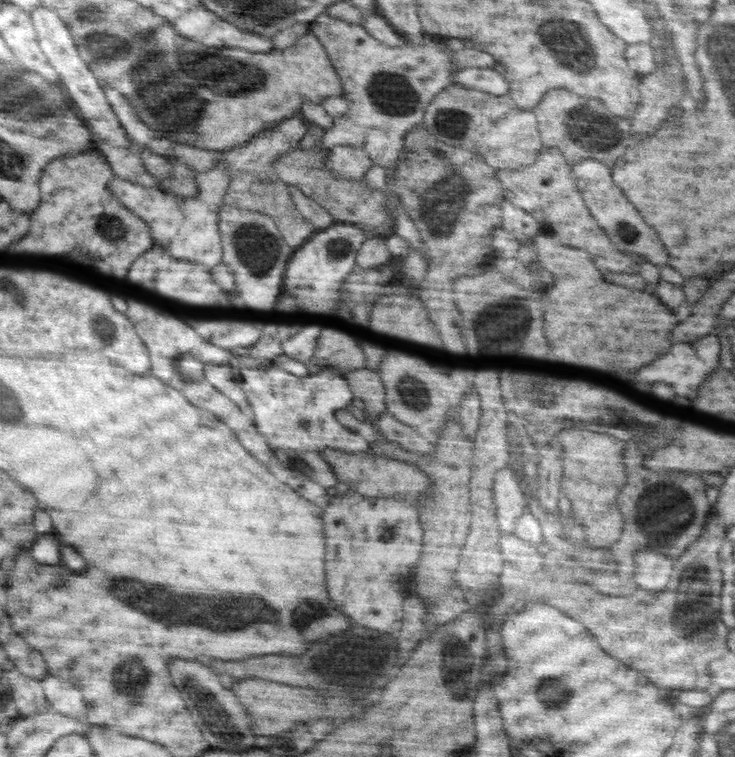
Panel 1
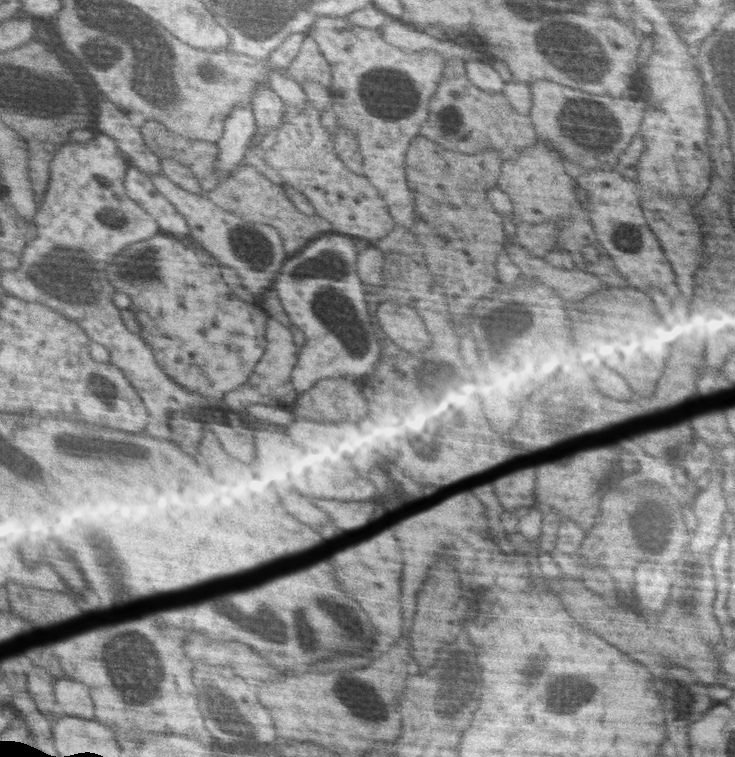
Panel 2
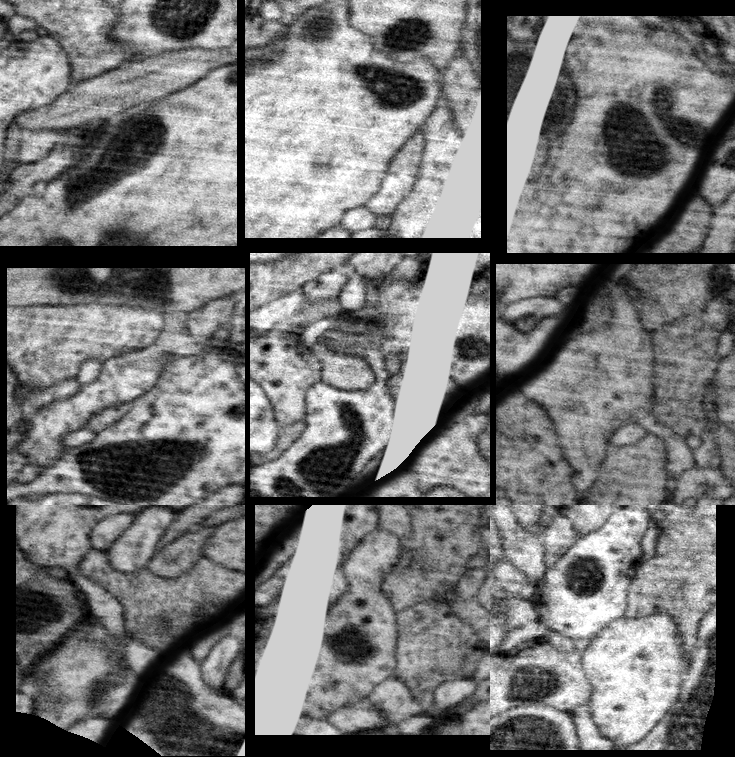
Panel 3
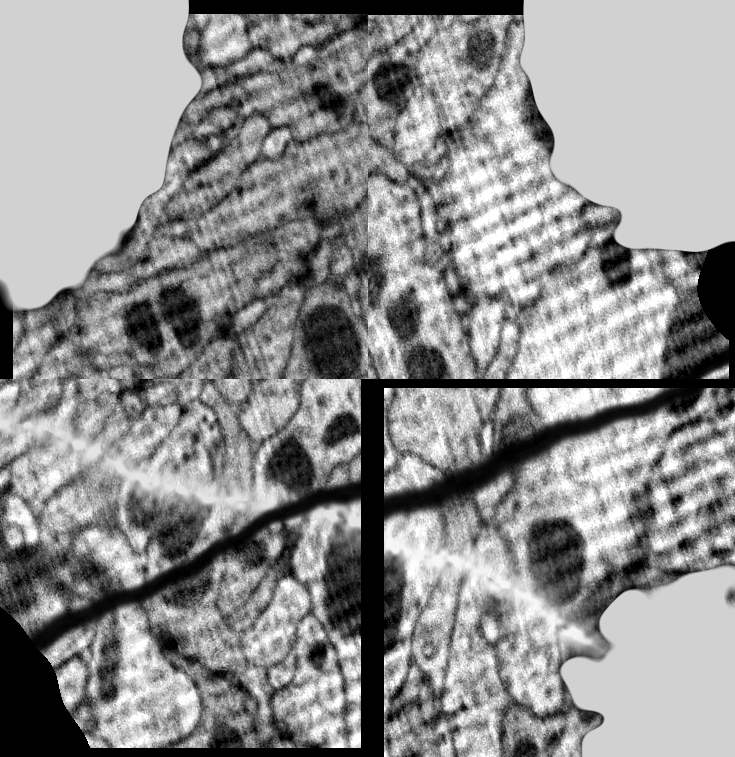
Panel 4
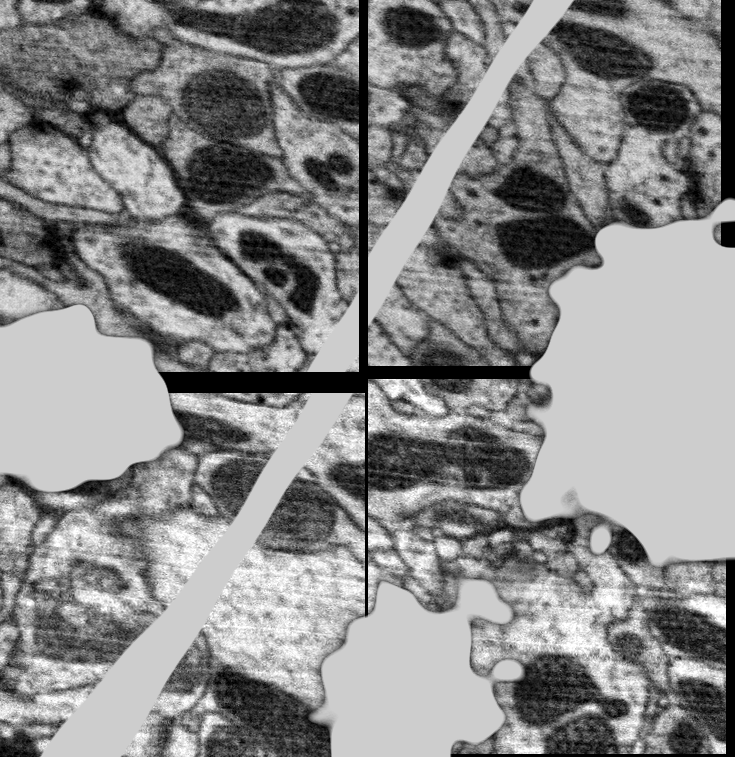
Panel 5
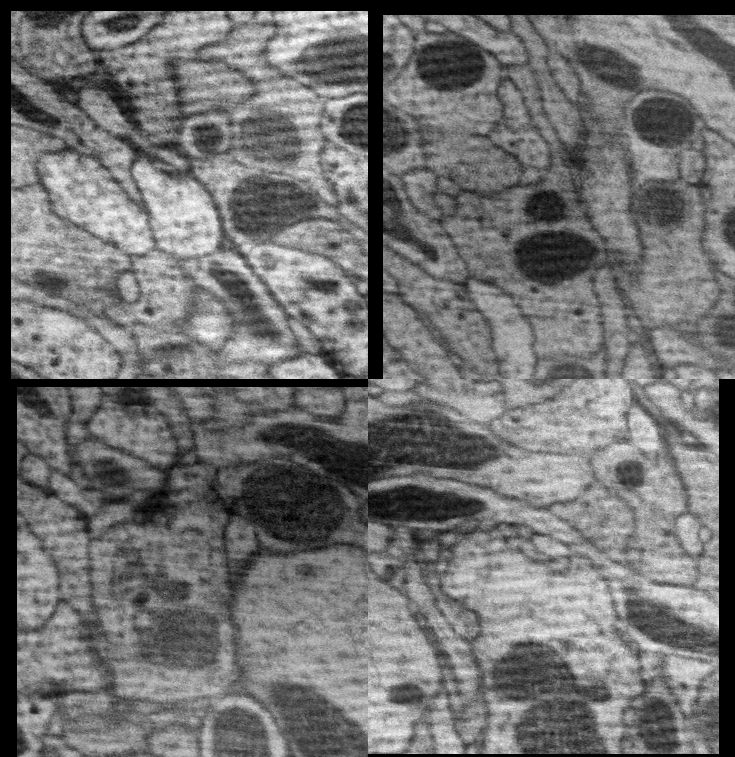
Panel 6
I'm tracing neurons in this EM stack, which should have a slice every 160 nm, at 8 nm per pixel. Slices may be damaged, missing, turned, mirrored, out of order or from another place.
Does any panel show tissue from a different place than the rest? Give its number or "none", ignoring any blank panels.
none

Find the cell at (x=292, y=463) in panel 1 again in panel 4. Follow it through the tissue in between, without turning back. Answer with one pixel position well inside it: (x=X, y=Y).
(x=487, y=313)

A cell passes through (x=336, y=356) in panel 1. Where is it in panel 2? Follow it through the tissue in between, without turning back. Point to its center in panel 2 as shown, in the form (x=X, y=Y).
(x=333, y=399)

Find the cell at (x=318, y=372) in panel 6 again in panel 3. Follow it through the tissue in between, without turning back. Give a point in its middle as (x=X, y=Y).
(x=200, y=431)

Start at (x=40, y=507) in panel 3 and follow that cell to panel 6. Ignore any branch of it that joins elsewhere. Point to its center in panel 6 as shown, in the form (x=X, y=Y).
(x=82, y=191)

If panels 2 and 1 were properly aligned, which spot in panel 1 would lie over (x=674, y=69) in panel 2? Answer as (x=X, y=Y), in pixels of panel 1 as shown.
(x=674, y=65)

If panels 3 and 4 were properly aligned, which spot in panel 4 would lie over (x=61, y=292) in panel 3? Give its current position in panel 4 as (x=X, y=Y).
(x=563, y=647)

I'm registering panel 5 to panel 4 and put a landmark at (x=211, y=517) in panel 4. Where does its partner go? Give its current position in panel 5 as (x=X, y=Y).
(x=291, y=151)

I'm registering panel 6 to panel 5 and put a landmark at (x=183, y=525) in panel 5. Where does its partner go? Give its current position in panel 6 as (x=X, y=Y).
(x=219, y=530)

